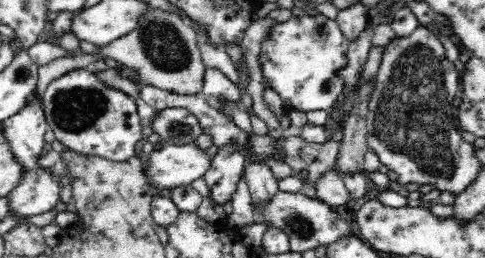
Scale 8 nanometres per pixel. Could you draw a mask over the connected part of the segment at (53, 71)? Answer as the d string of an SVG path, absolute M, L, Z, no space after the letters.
M82 53L82 55L76 55L76 57L64 57L55 58L48 64L38 67L38 81L36 82L36 92L40 98L43 97L44 91L48 84L67 73L72 69L77 68L89 68L91 62L95 62L99 59L99 55Z

